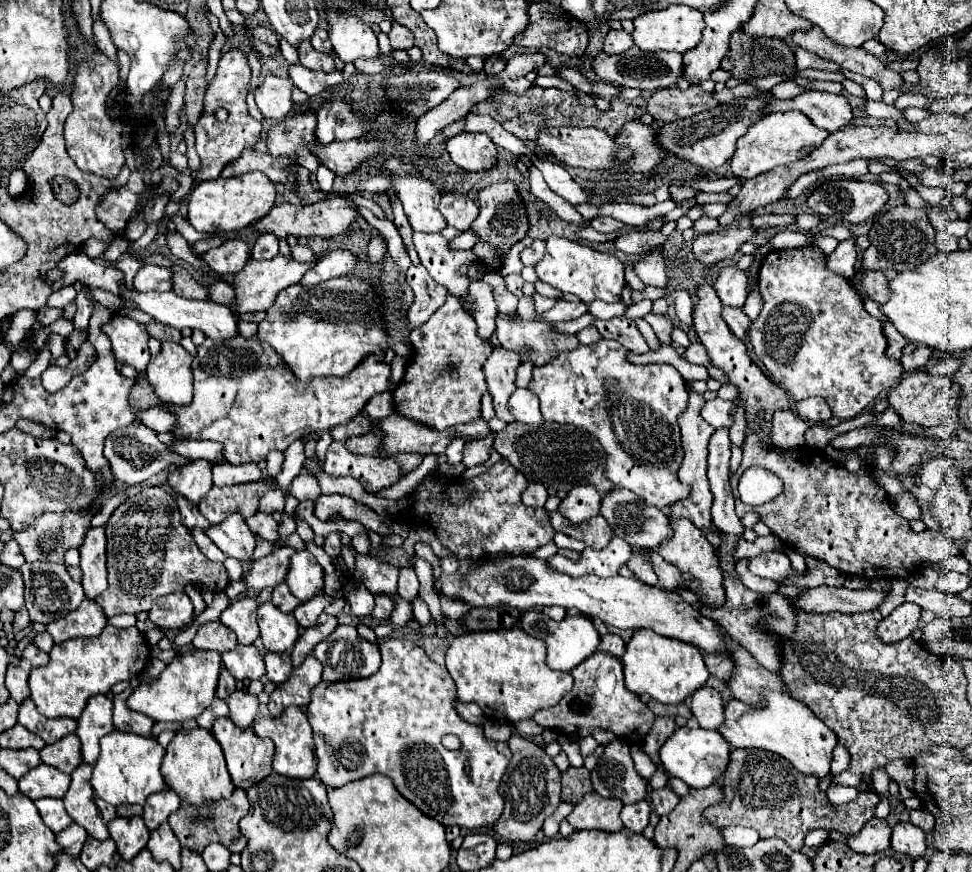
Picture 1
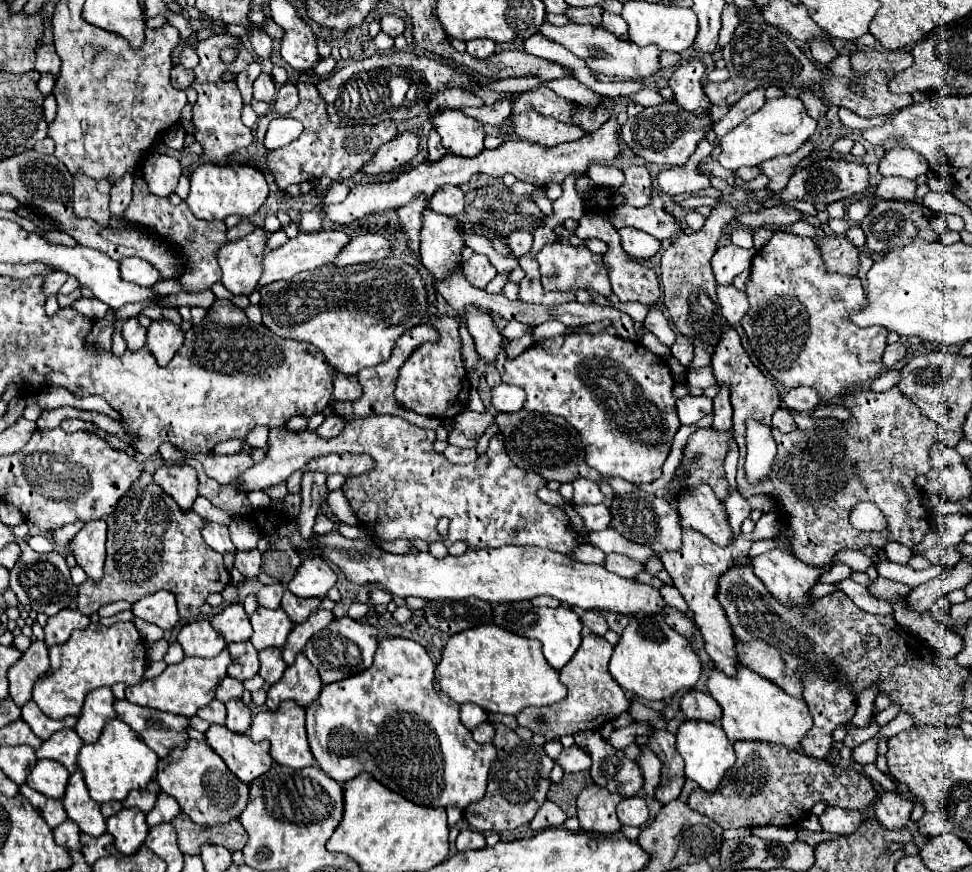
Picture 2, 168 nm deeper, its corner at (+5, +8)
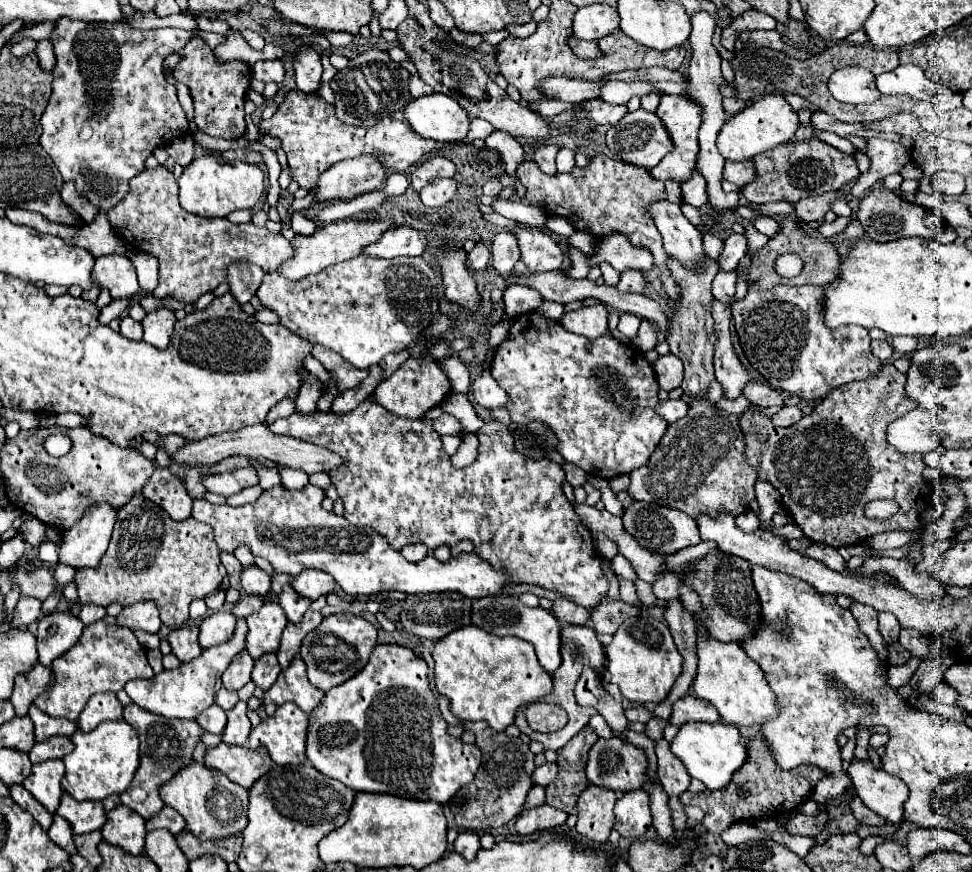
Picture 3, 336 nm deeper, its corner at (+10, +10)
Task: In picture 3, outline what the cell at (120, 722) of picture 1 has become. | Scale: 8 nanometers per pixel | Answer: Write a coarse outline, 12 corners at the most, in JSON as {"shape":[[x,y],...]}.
{"shape":[[135,704],[141,766],[121,802],[145,820],[163,804],[159,786],[193,760],[203,728]]}

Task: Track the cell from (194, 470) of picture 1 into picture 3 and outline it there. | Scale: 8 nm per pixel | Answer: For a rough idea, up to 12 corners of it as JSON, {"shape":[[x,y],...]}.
{"shape":[[155,468],[143,496],[173,520],[191,516],[191,496],[167,468]]}

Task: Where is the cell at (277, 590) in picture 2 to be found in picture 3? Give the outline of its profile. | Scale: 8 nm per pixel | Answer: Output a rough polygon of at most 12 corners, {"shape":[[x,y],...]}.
{"shape":[[245,596],[233,606],[237,618],[253,614],[269,598]]}

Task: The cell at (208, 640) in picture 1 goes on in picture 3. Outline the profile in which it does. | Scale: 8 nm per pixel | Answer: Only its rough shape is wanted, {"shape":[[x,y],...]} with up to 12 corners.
{"shape":[[187,624],[169,634],[181,662],[201,654],[199,626]]}

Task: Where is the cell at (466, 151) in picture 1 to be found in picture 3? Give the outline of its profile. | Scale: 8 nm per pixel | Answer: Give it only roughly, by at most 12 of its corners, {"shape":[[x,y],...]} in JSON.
{"shape":[[447,94],[411,100],[411,128],[429,140],[461,142],[469,116]]}

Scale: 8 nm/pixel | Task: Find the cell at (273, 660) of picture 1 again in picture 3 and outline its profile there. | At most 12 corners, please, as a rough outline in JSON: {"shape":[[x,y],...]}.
{"shape":[[273,652],[263,654],[251,680],[259,688],[273,686],[281,666]]}

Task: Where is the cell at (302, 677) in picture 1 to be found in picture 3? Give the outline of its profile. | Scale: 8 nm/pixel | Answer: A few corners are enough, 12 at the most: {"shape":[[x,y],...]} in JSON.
{"shape":[[295,656],[277,682],[263,692],[271,716],[281,704],[295,702],[309,714],[323,692]]}

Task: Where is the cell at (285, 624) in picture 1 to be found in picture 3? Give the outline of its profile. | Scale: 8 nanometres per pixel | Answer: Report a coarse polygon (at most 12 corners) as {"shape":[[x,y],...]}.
{"shape":[[277,602],[247,616],[247,652],[277,652],[287,616]]}

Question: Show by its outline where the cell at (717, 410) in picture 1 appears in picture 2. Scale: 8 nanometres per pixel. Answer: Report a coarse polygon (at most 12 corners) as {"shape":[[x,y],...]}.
{"shape":[[684,396],[676,400],[682,424],[696,424],[712,412],[706,396]]}

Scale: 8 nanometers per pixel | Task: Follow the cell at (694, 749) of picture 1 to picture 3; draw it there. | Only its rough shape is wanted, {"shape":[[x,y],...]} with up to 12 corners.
{"shape":[[689,722],[671,750],[691,778],[719,790],[745,762],[731,724]]}

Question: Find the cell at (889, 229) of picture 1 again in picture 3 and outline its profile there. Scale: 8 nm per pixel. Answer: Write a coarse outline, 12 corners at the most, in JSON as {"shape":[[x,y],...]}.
{"shape":[[887,188],[871,190],[857,214],[875,242],[935,238],[941,214]]}

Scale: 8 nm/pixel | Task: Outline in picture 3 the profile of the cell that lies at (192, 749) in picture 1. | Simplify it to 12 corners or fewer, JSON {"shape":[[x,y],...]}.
{"shape":[[193,760],[159,786],[201,840],[247,826],[247,790]]}

